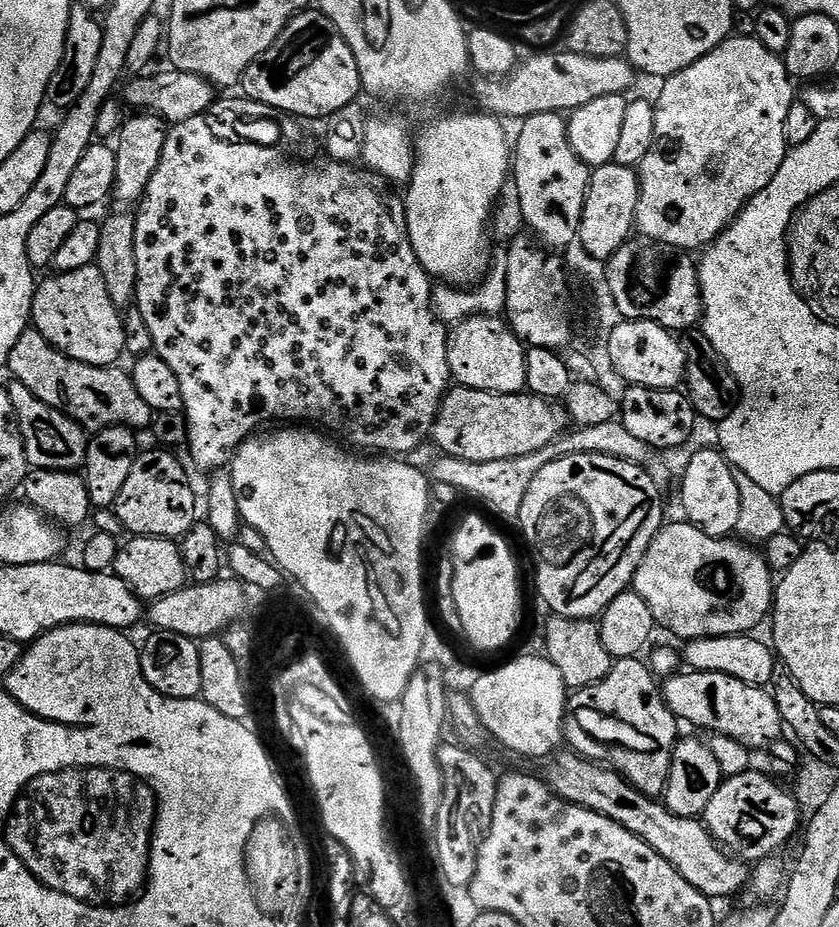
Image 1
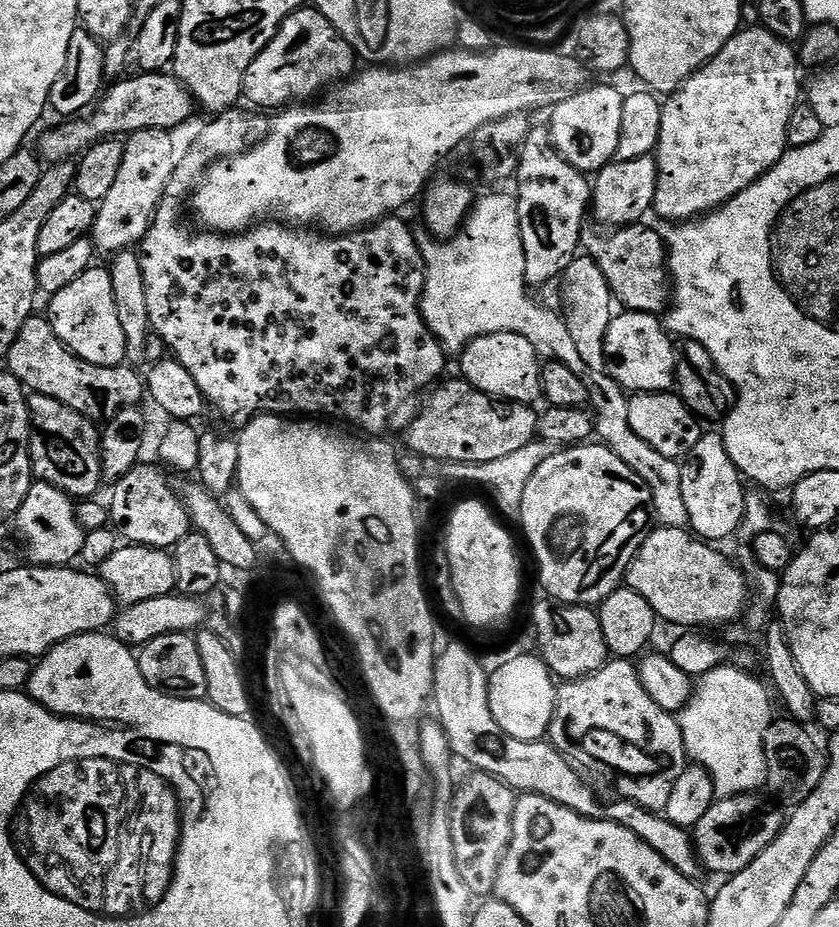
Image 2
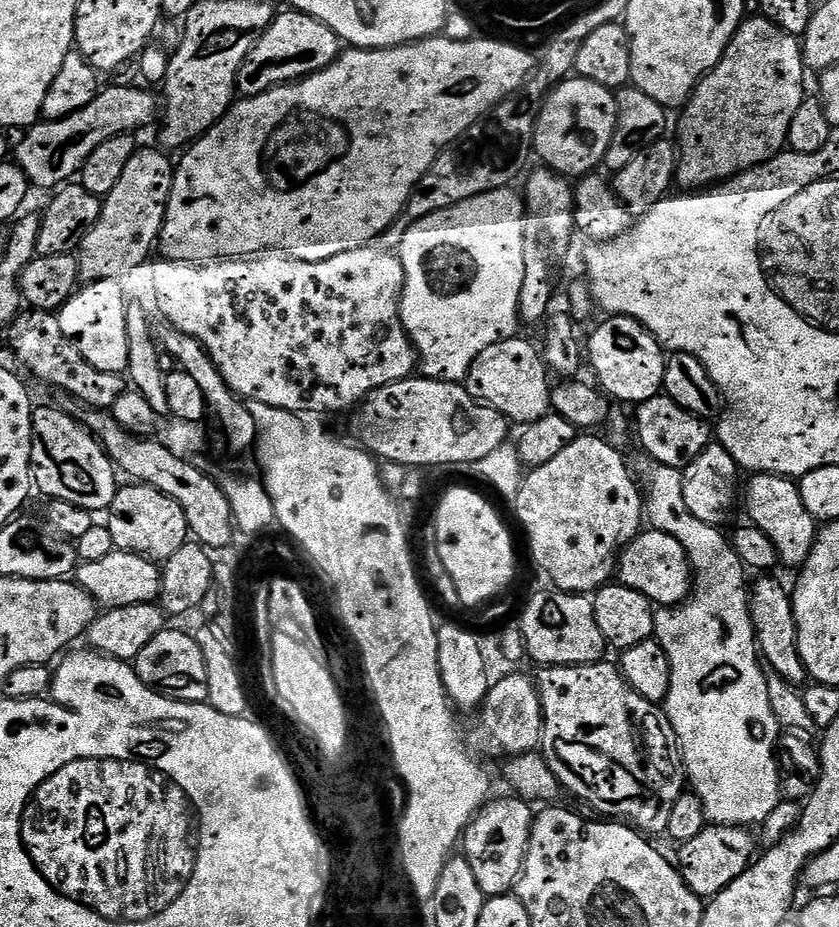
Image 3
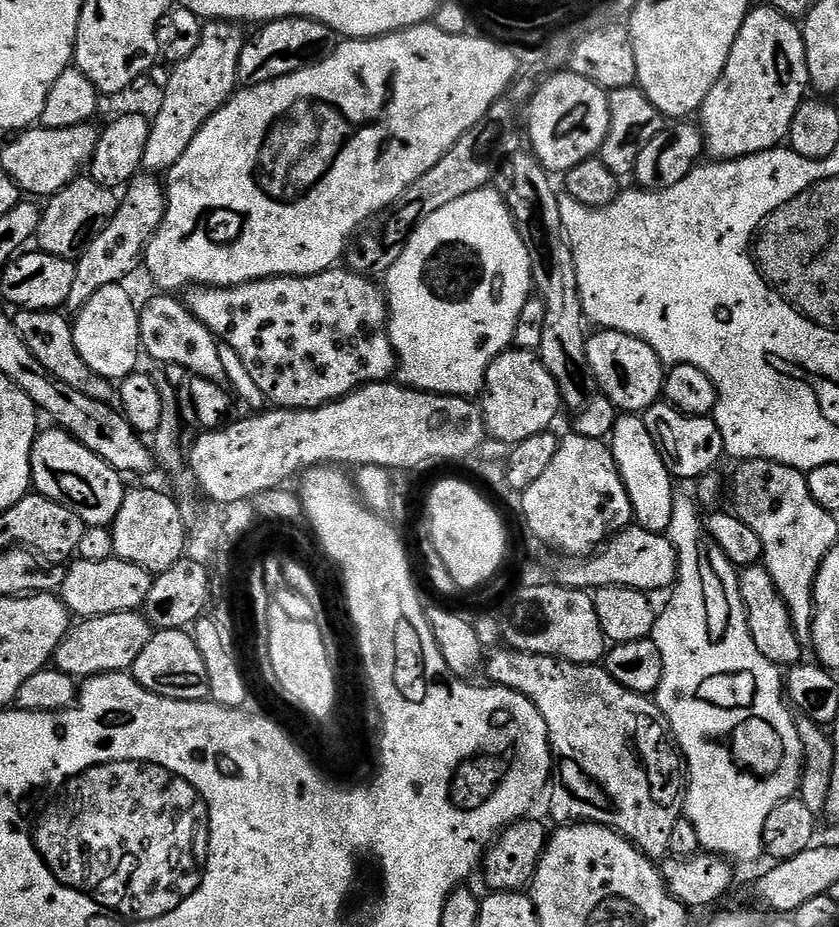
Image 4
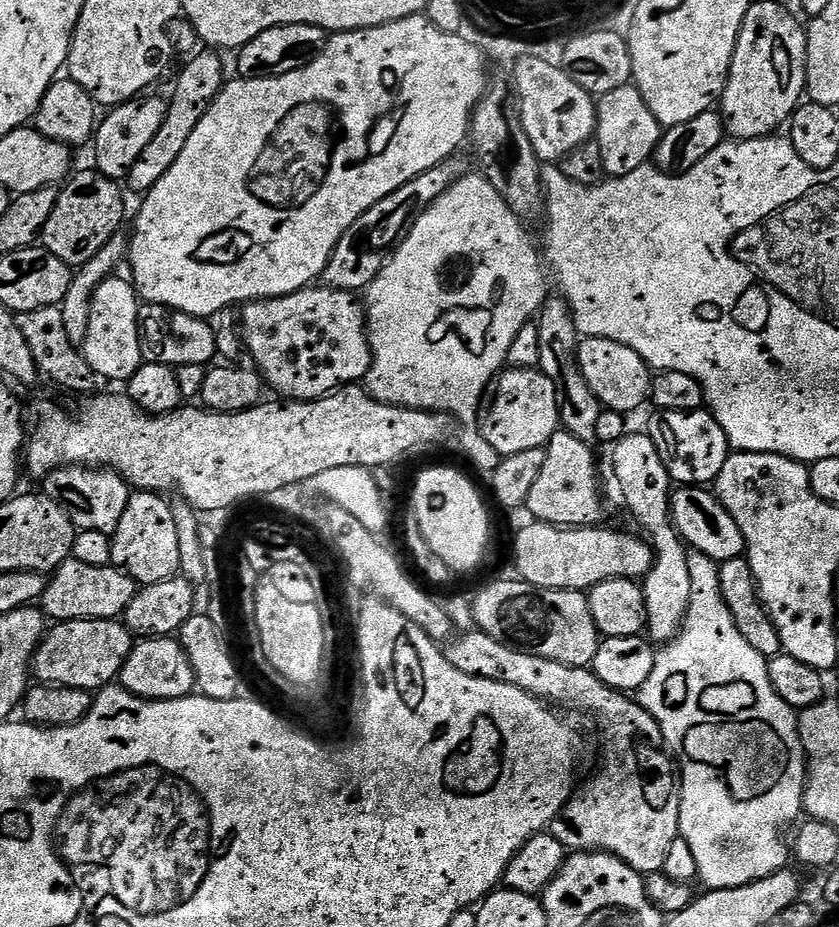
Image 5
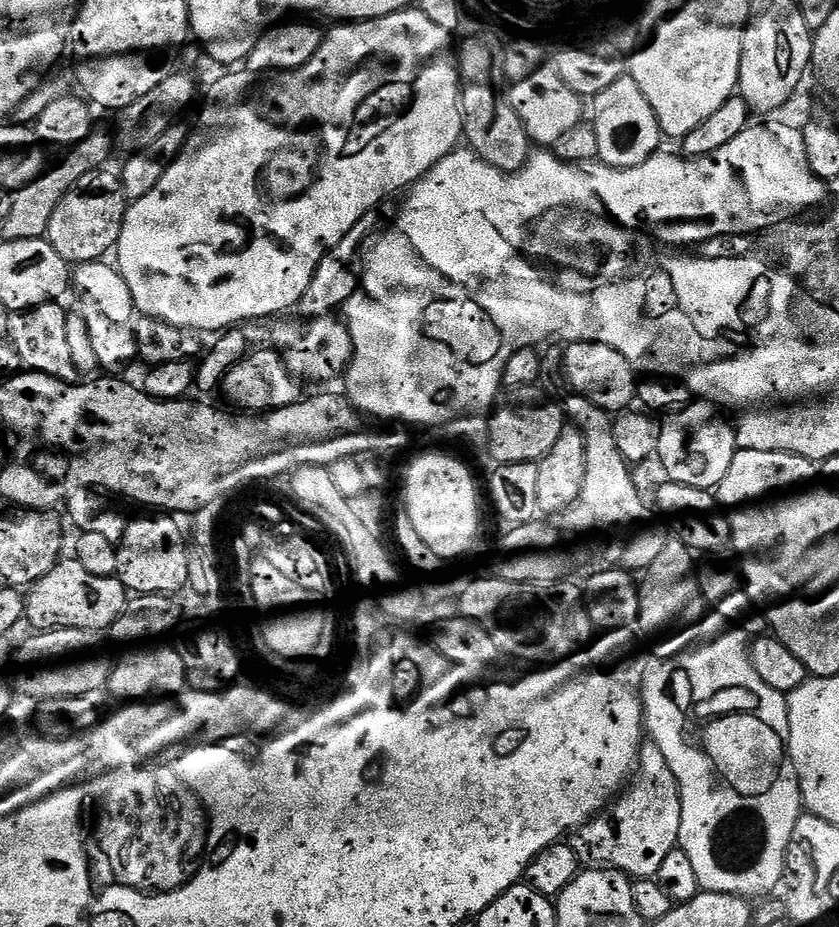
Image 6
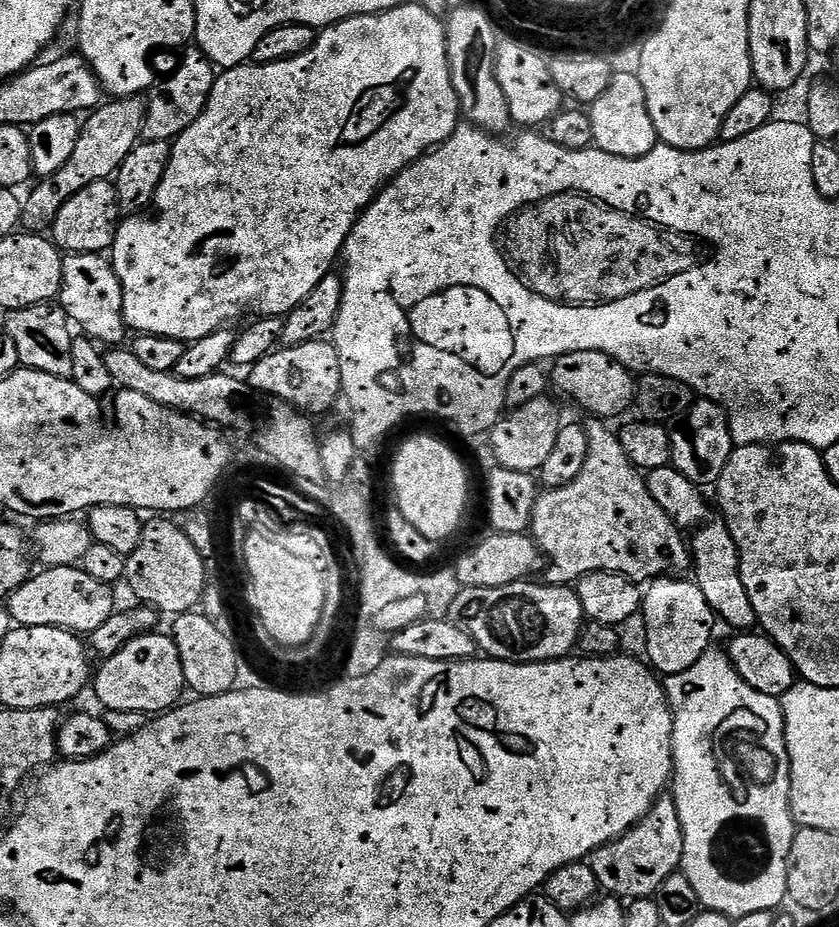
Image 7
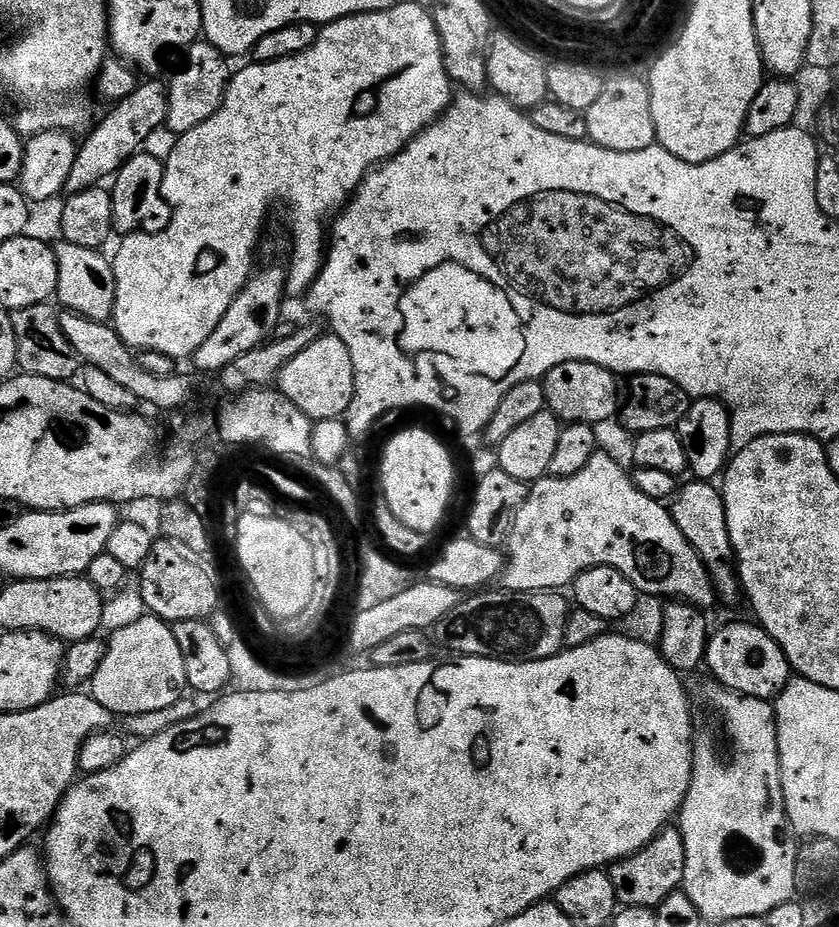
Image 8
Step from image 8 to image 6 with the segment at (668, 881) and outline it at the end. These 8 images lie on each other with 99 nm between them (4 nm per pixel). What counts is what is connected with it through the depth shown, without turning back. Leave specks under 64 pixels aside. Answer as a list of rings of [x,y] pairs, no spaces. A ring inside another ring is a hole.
[[[666,766],[659,767],[646,769],[644,777],[640,781],[637,779],[611,805],[612,820],[608,814],[597,814],[588,823],[575,829],[570,843],[581,865],[611,868],[636,880],[653,879],[658,870],[662,870],[662,862],[666,862],[666,858],[680,843],[682,802],[674,774]]]

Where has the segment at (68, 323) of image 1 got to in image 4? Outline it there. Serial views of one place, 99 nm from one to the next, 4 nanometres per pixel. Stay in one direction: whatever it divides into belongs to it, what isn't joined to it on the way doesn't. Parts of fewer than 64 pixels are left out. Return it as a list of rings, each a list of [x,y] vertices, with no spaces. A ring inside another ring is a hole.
[[[123,283],[102,286],[102,290],[86,302],[83,310],[75,313],[72,324],[74,346],[78,354],[82,354],[82,362],[86,362],[94,374],[113,382],[126,379],[141,367],[142,361],[138,304],[132,301],[131,294],[124,287]]]

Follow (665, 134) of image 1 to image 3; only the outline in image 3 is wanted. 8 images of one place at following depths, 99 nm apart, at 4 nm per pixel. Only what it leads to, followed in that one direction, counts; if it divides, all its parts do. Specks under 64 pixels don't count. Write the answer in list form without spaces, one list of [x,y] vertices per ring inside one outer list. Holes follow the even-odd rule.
[[[756,14],[753,20],[745,19],[732,35],[720,61],[696,85],[687,104],[683,105],[675,183],[679,187],[681,184],[684,190],[704,190],[731,180],[741,172],[748,172],[759,164],[766,164],[785,151],[790,122],[798,106],[802,106],[806,99],[804,74],[804,54],[797,37],[791,36],[762,14]]]

